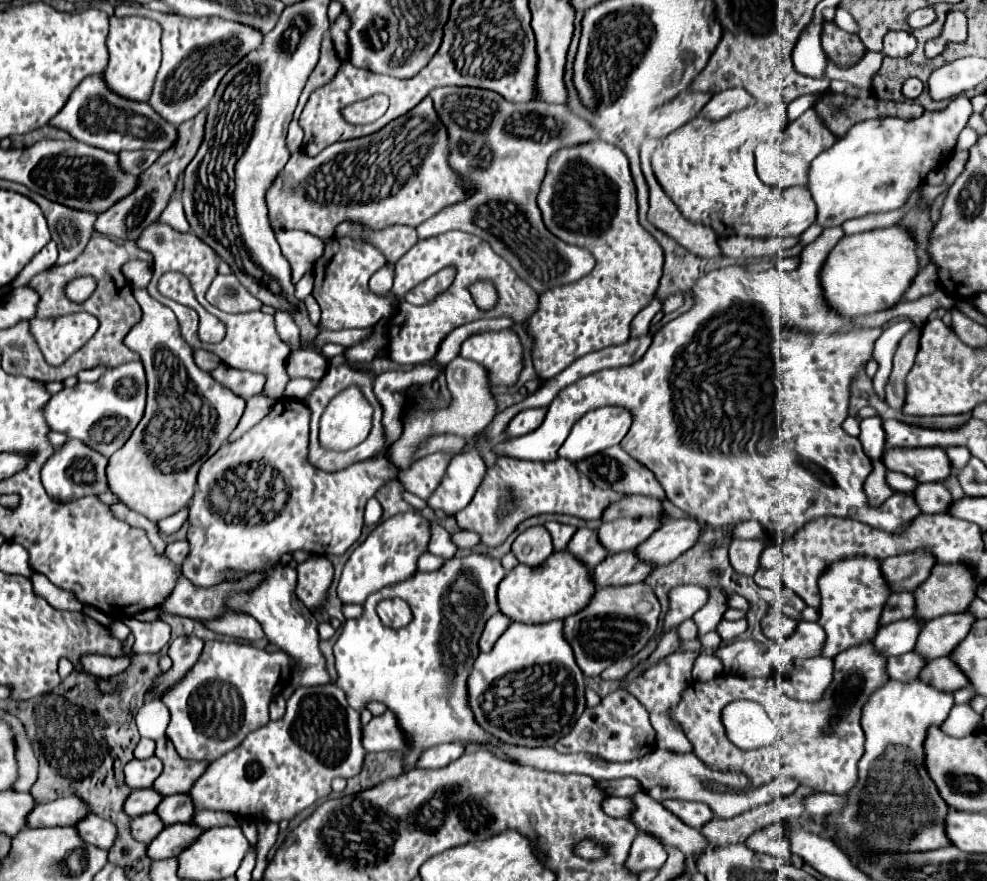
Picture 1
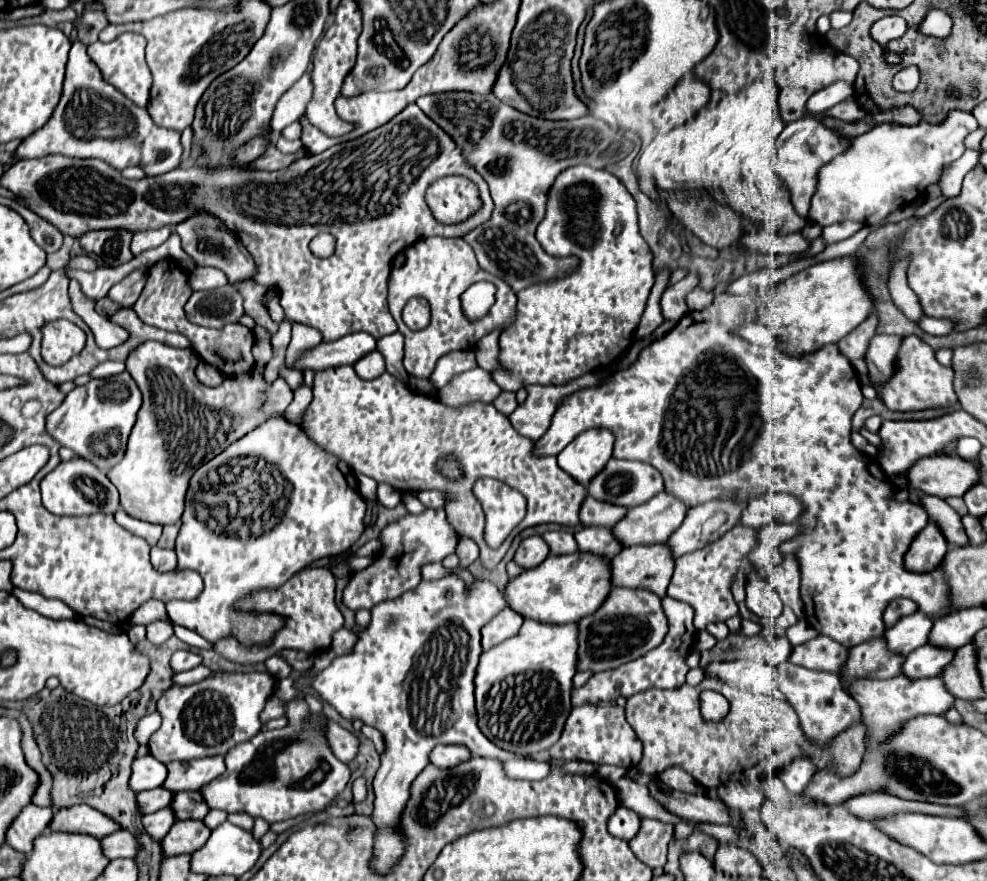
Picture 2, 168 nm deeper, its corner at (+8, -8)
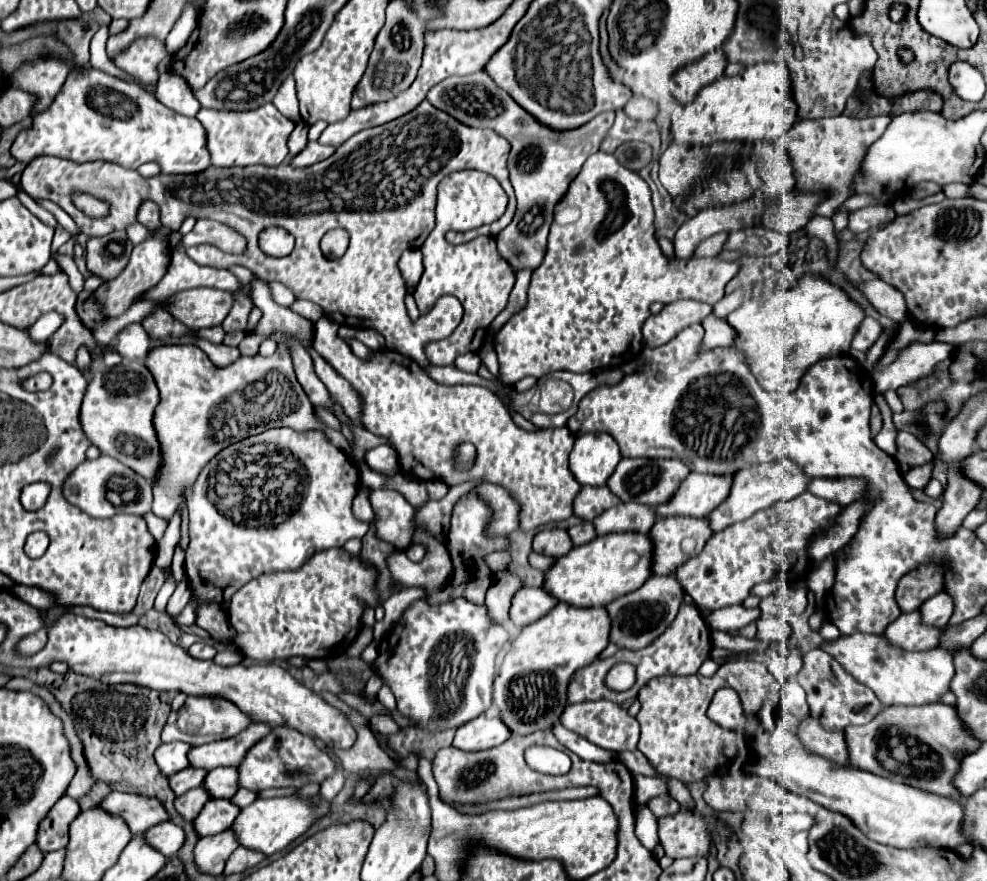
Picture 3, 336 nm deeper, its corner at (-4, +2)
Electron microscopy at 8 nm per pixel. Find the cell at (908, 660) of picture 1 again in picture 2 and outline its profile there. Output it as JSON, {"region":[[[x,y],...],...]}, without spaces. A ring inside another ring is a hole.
{"region":[[[926,644],[922,648],[916,648],[906,656],[904,662],[904,676],[908,678],[928,678],[928,676],[940,676],[934,672],[942,672],[954,658],[954,650],[950,648],[938,648],[932,644]]]}

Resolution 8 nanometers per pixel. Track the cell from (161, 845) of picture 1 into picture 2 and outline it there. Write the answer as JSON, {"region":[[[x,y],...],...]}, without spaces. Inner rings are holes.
{"region":[[[178,820],[170,834],[162,840],[164,856],[178,856],[178,854],[192,854],[196,852],[206,840],[210,838],[210,828],[202,820]]]}

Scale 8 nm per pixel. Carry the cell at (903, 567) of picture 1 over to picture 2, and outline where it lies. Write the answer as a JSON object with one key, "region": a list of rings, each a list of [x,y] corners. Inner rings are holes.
{"region":[[[930,520],[926,528],[914,538],[910,550],[906,552],[906,568],[912,572],[930,572],[934,570],[948,550],[948,542],[940,528]]]}

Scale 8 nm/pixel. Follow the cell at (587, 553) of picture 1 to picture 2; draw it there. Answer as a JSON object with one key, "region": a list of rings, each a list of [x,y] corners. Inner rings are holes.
{"region":[[[588,526],[576,532],[574,538],[582,552],[598,552],[604,558],[614,558],[622,550],[622,544],[614,540],[614,534],[608,528]]]}

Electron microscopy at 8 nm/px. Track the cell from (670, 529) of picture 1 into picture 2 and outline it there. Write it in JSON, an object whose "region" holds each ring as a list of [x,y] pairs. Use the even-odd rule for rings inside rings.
{"region":[[[710,500],[688,510],[682,526],[670,536],[668,546],[674,556],[682,556],[716,542],[728,530],[732,530],[744,512],[748,502],[744,500]]]}

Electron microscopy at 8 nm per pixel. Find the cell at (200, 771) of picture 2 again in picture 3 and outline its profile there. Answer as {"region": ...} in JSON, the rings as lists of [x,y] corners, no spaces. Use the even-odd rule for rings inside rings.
{"region":[[[258,722],[250,724],[242,734],[234,738],[226,738],[222,742],[210,742],[206,746],[196,746],[190,750],[188,760],[192,768],[202,768],[202,770],[212,770],[218,766],[238,766],[248,748],[264,738],[270,732],[270,724]]]}

